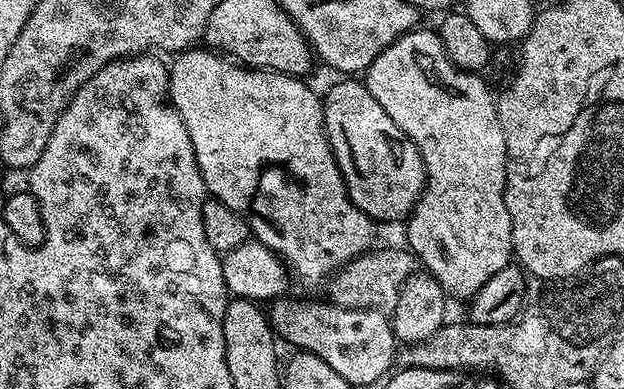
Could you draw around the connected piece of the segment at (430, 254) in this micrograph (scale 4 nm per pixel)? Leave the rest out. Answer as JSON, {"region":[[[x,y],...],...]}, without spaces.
{"region":[[[422,30],[409,31],[406,35],[401,35],[392,45],[388,45],[388,49],[384,49],[384,53],[380,53],[380,57],[376,57],[376,61],[372,61],[372,65],[366,68],[364,82],[368,93],[372,93],[372,97],[376,97],[376,101],[380,101],[380,109],[384,109],[384,113],[388,113],[388,117],[392,117],[392,121],[396,121],[398,128],[414,142],[422,158],[422,164],[426,167],[426,186],[423,187],[422,196],[418,198],[418,203],[414,206],[414,210],[410,212],[408,222],[405,224],[405,226],[407,225],[406,239],[410,242],[407,243],[409,250],[414,252],[419,264],[425,268],[430,278],[435,279],[440,284],[447,296],[454,298],[455,295],[458,299],[469,301],[482,288],[484,281],[488,281],[488,277],[500,273],[500,269],[511,266],[514,254],[512,221],[508,217],[508,209],[506,208],[504,129],[500,129],[500,117],[498,116],[495,92],[490,92],[489,85],[482,80],[483,76],[473,71],[462,71],[451,61],[444,49],[444,45],[440,41],[437,30]]]}

